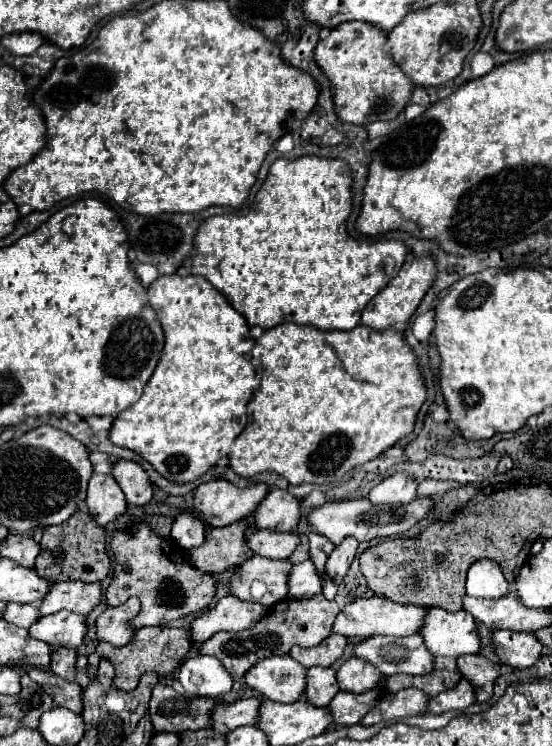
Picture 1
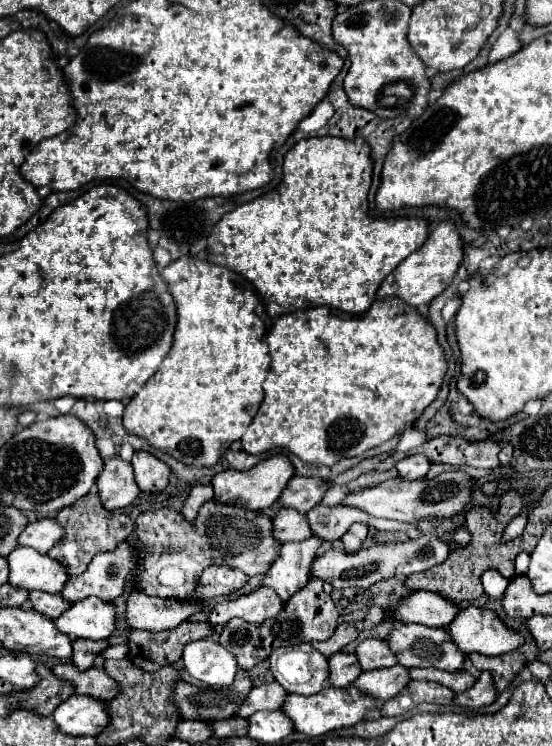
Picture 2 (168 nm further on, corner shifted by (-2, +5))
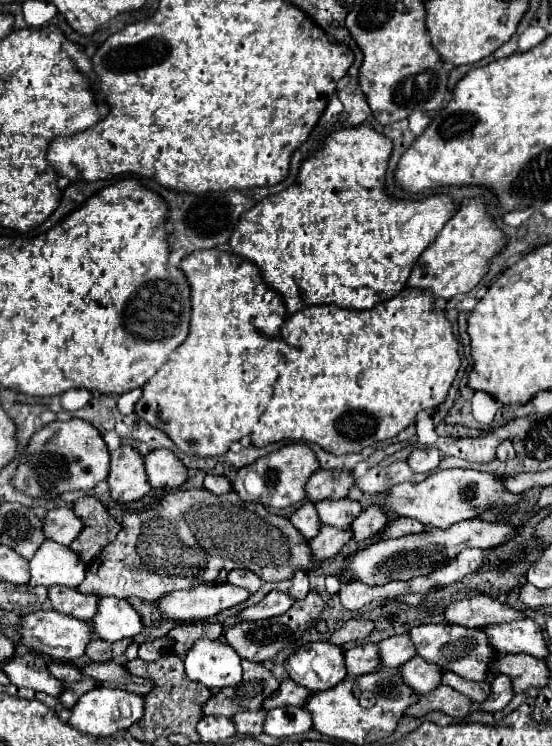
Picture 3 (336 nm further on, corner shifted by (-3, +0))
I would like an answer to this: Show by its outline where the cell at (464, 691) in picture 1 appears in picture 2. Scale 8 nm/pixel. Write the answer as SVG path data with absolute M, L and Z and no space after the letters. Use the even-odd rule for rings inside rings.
M482 671L474 687L470 687L464 693L458 693L454 703L460 707L484 707L484 705L492 705L496 699L498 699L498 693L494 689L494 679L488 671Z

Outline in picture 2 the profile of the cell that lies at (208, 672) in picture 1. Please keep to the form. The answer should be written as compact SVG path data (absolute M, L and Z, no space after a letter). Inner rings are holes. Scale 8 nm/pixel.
M200 639L192 641L184 647L182 655L186 671L208 685L228 687L234 681L236 675L236 657L222 647L218 641L212 639Z

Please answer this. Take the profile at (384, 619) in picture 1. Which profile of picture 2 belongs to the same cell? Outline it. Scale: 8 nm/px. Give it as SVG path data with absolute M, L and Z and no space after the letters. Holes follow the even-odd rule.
M416 591L392 607L396 619L404 623L420 623L428 627L446 627L454 621L462 607L432 591Z

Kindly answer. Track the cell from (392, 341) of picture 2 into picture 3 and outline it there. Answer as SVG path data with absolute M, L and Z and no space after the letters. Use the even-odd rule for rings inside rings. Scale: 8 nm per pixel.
M405 288L401 290L395 298L377 304L371 310L345 310L345 308L337 308L337 306L309 306L303 308L291 316L287 316L287 320L281 326L281 352L283 352L283 360L285 360L285 370L275 386L273 398L267 406L267 410L263 412L263 416L259 418L259 422L255 424L253 432L251 432L251 444L257 448L263 448L267 444L273 442L281 442L281 440L299 440L299 442L307 442L307 444L319 444L325 452L341 456L341 454L359 454L365 446L389 440L393 436L397 436L403 428L407 428L415 416L421 410L427 408L437 408L445 396L447 390L459 370L459 354L457 354L457 340L453 336L451 324L445 318L445 312L441 308L435 308L435 300L429 292L421 292L421 290L413 290L413 288Z

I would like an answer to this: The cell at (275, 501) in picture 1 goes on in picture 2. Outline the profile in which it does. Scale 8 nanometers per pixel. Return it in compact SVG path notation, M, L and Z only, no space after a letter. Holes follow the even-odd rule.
M292 477L288 487L284 489L280 503L284 507L292 507L300 513L308 513L314 505L322 501L326 491L330 489L328 479L320 477Z

